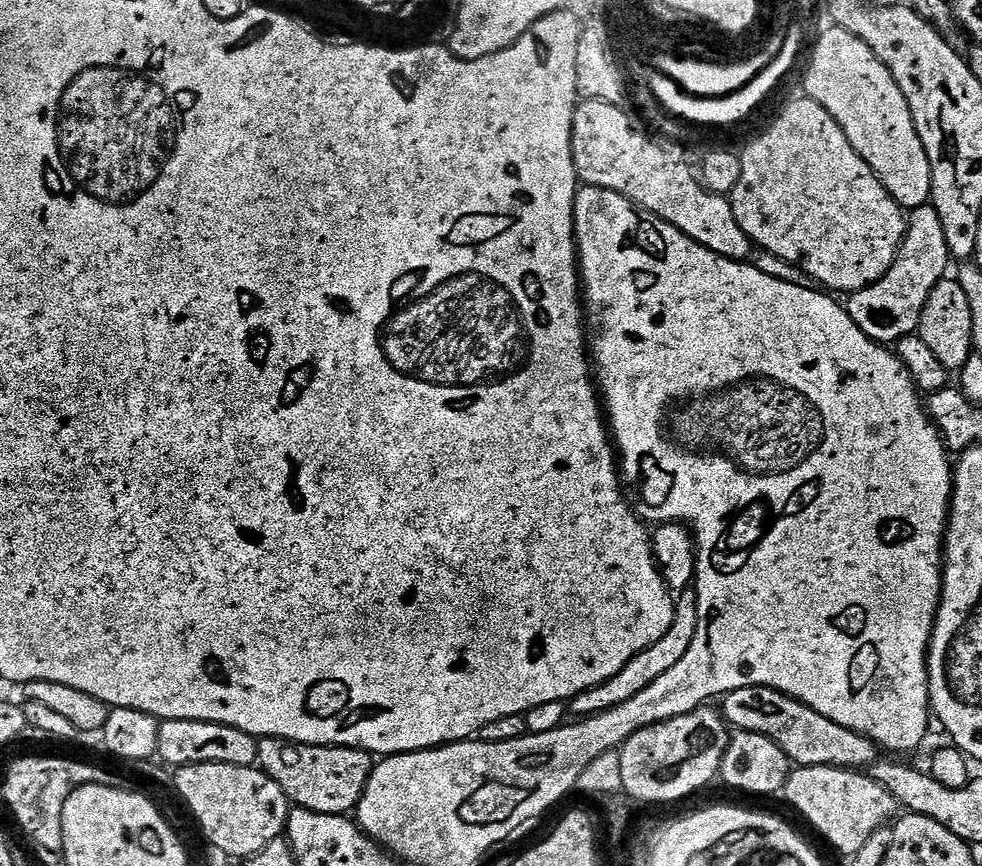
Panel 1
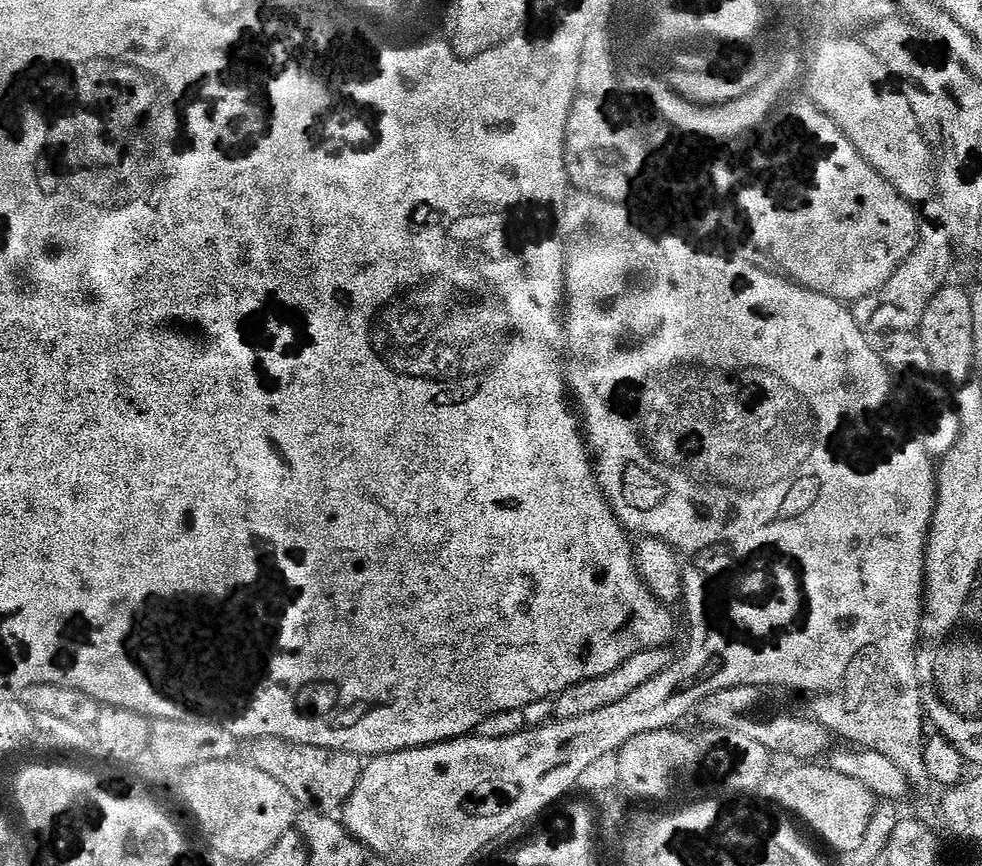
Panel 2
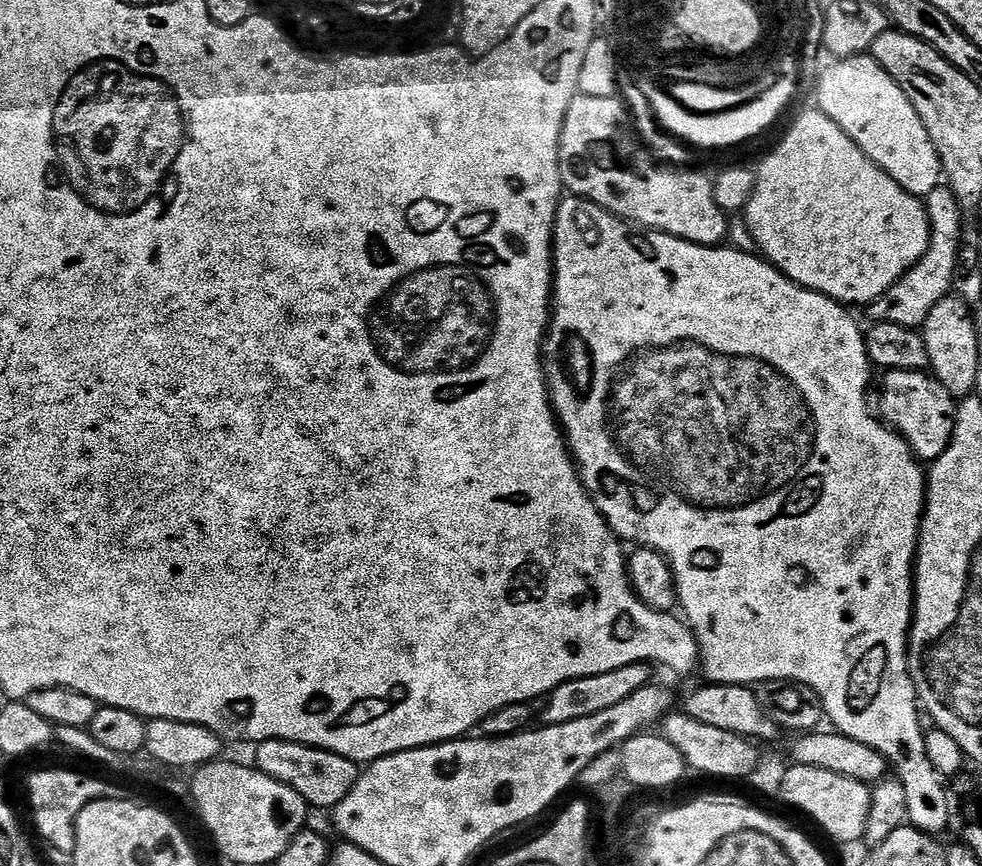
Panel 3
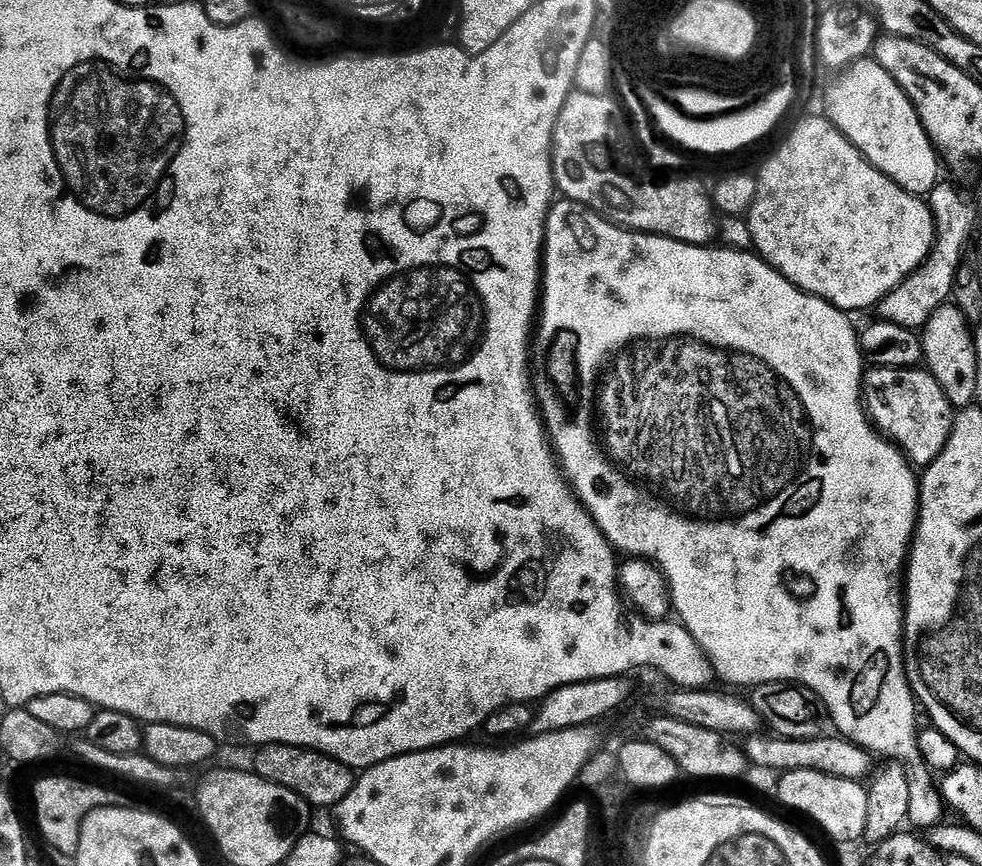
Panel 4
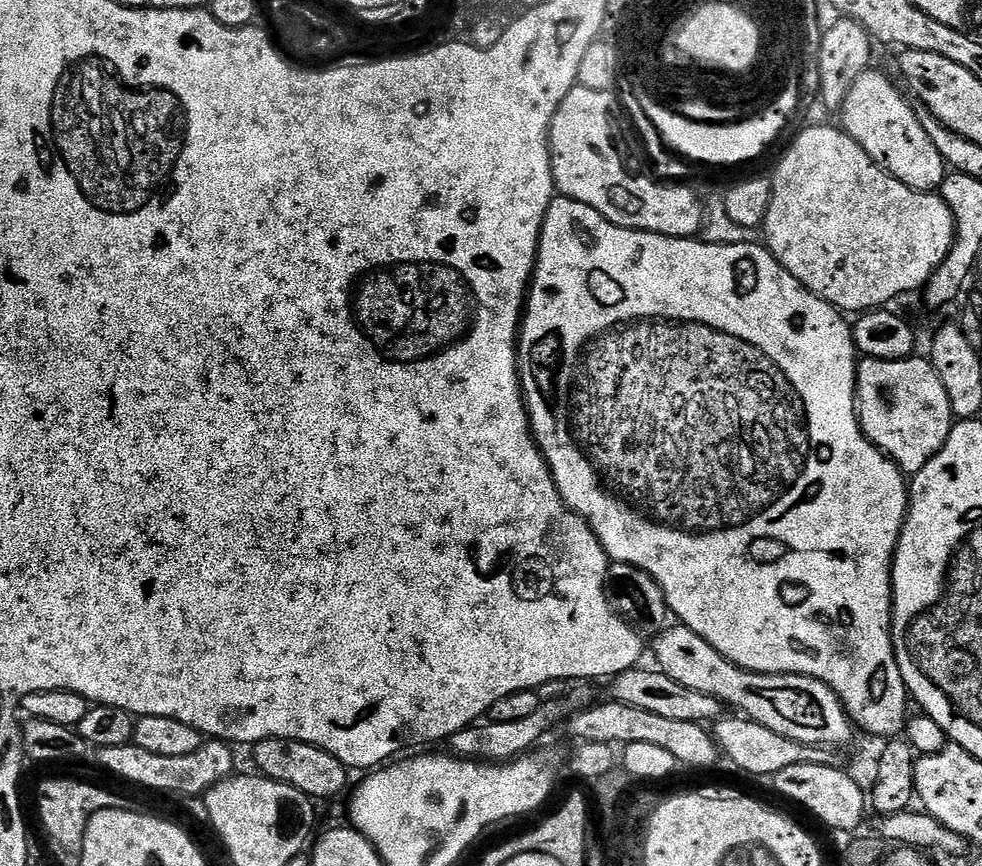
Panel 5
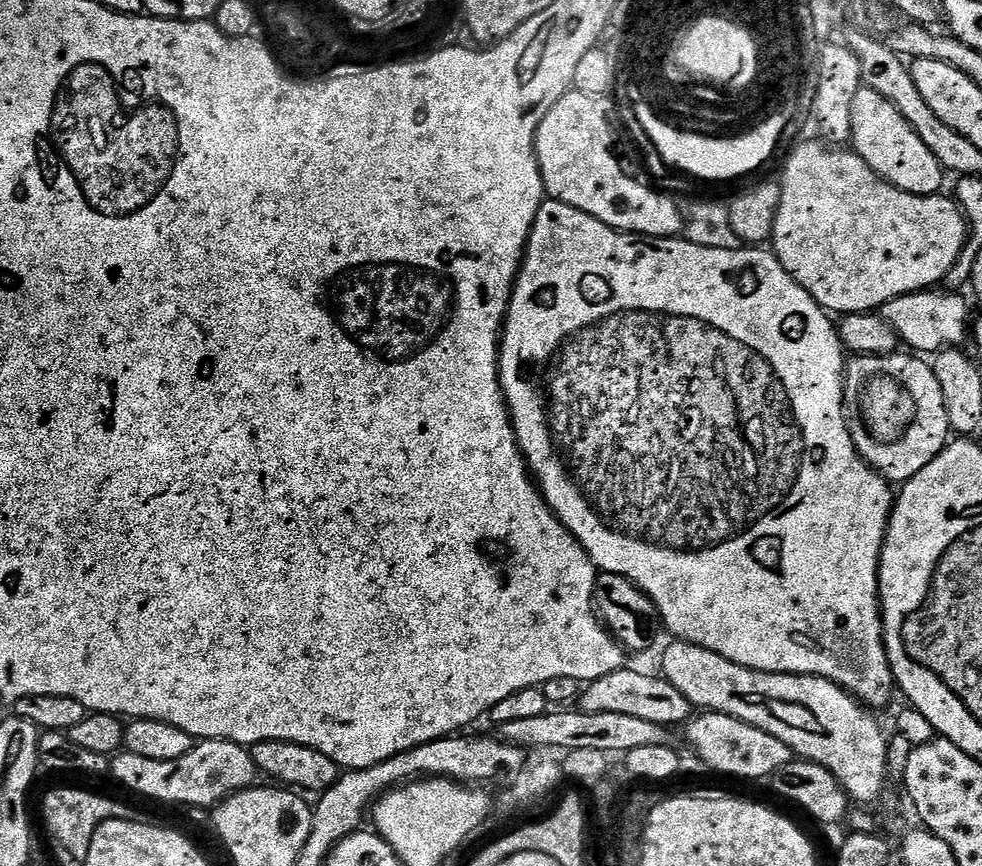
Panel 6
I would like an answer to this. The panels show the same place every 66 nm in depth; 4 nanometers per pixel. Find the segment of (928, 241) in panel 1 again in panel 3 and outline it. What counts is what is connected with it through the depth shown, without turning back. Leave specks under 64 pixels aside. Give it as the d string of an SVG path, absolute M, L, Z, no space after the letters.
M941 186L930 190L926 197L928 210L928 224L932 227L932 237L928 243L926 254L913 268L904 273L904 277L890 290L886 290L878 299L867 305L869 321L872 324L893 324L894 326L906 326L907 328L923 329L926 318L938 302L942 302L944 296L952 292L952 279L956 269L956 259L962 247L962 233L966 225L960 215L962 209L951 187Z

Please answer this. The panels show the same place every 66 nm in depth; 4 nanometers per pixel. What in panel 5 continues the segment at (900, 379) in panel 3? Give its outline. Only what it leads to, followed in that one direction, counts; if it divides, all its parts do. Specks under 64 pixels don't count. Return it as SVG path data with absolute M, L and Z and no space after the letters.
M864 358L856 369L856 417L860 419L860 429L865 438L875 448L895 462L905 474L915 474L926 466L946 446L946 438L952 433L954 417L950 398L946 394L946 386L942 386L942 378L932 369L927 359L916 360L874 360Z

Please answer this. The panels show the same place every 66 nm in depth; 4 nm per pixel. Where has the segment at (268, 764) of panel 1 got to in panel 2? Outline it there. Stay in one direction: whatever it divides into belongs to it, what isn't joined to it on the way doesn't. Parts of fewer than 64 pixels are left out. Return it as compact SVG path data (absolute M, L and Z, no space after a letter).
M263 736L251 741L250 748L251 764L262 770L262 774L270 774L274 782L286 786L286 790L294 794L297 805L311 806L316 810L343 809L350 794L354 794L358 778L364 773L365 761L352 752L299 744L293 740L273 736Z

